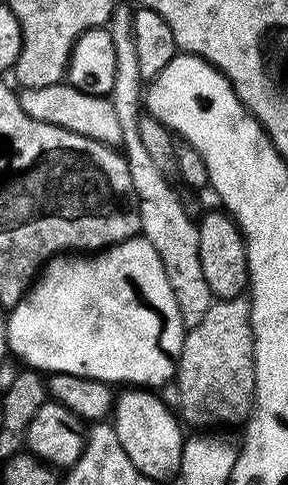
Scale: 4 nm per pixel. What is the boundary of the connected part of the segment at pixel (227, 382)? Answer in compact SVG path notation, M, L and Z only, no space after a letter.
M244 296L226 301L214 300L211 311L198 325L188 330L181 348L181 358L175 366L177 401L181 404L179 413L186 422L193 425L237 425L244 426L253 414L255 395L255 359L253 358L253 324L249 302Z

